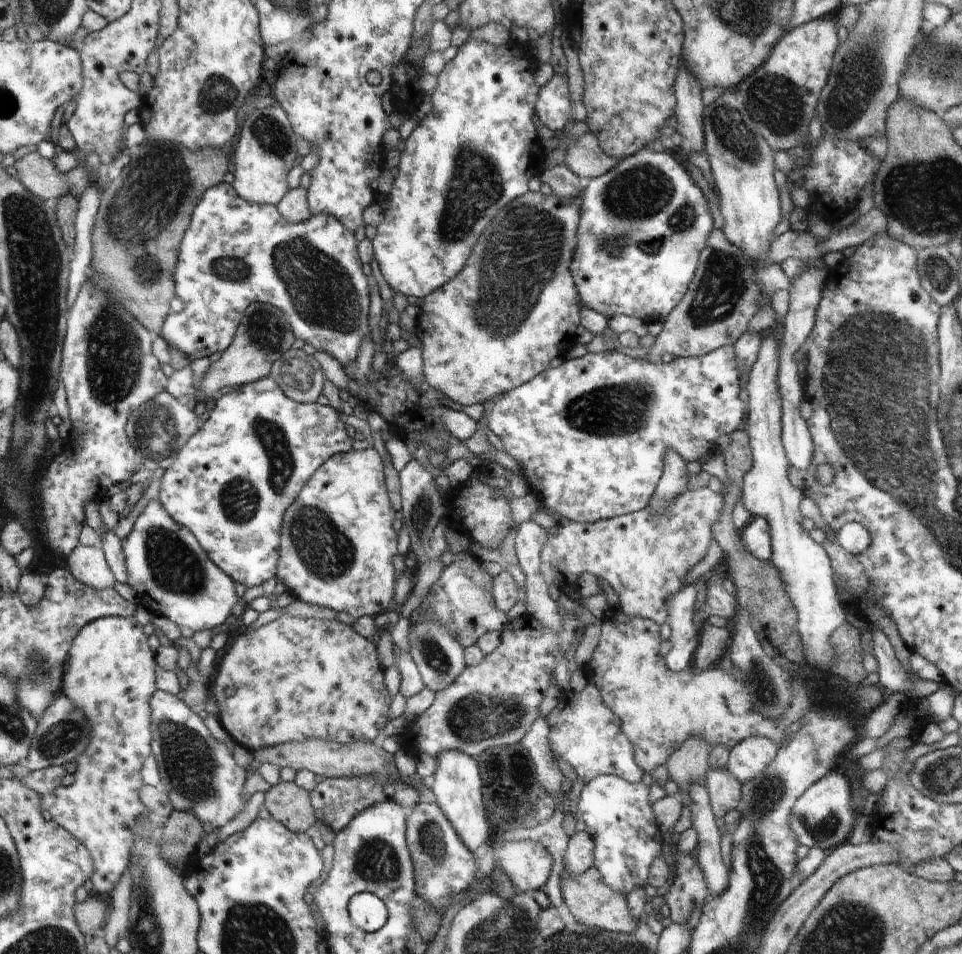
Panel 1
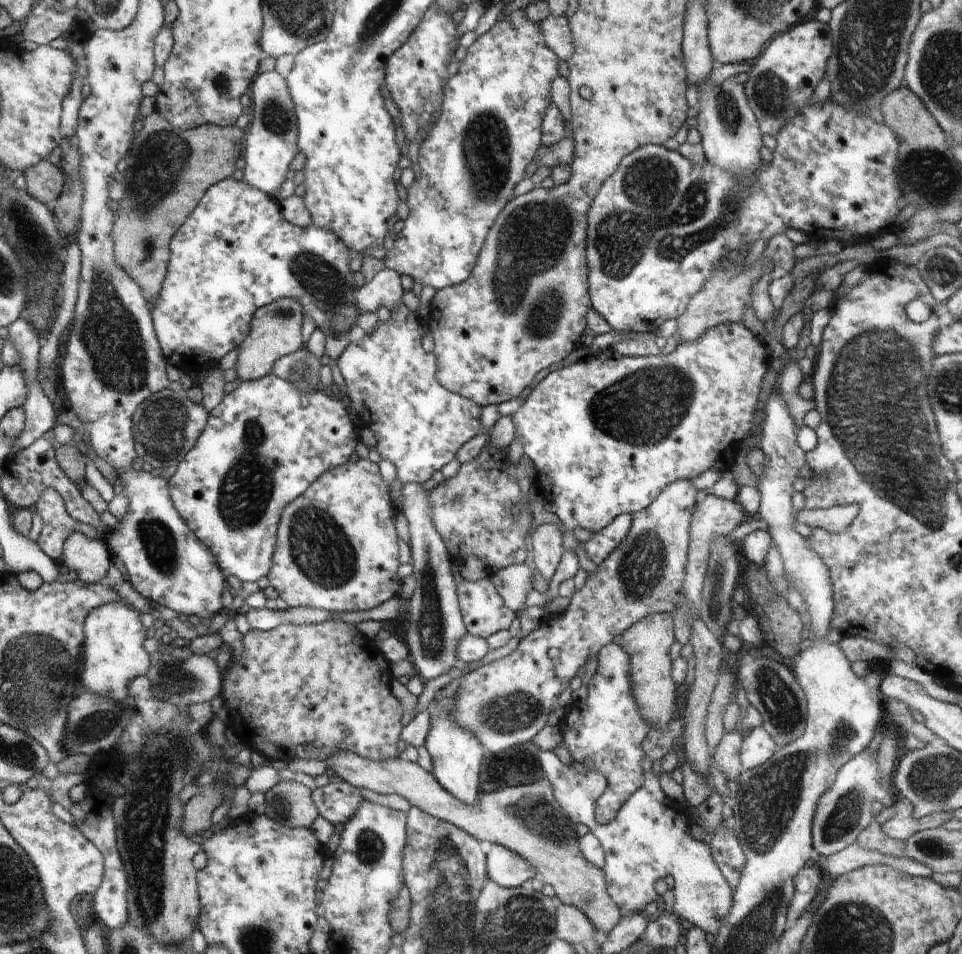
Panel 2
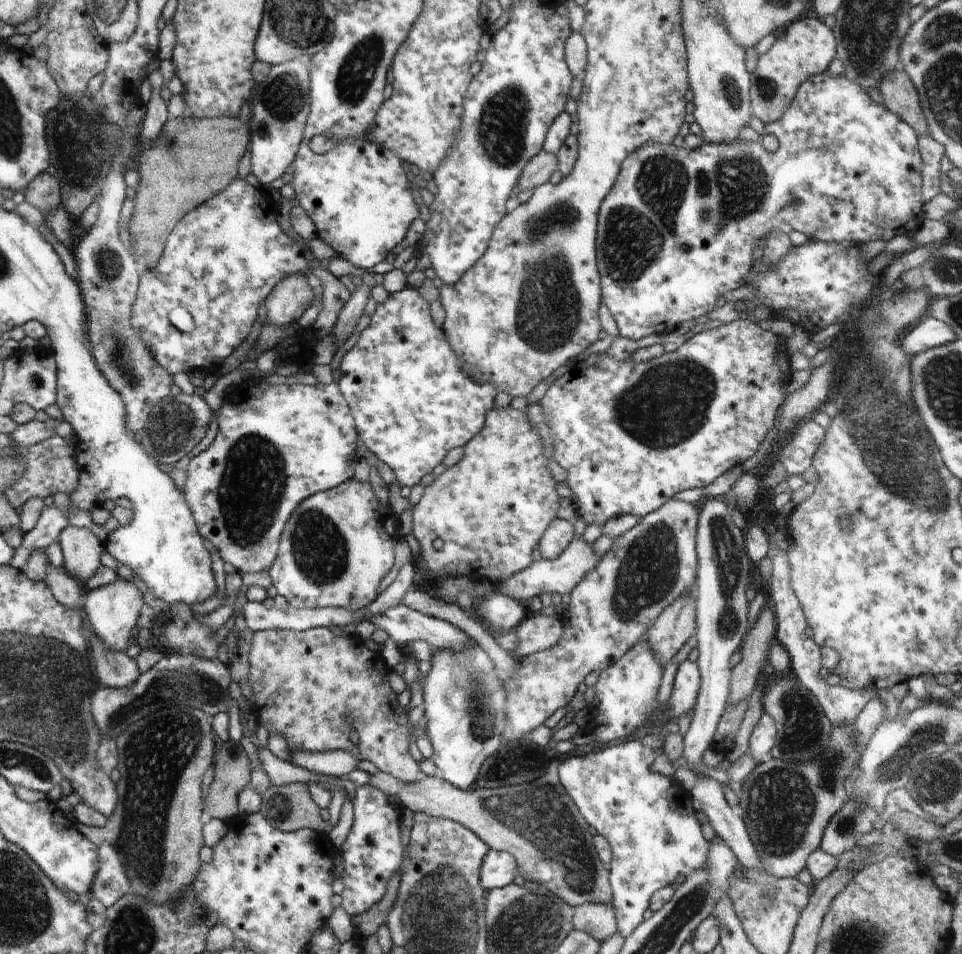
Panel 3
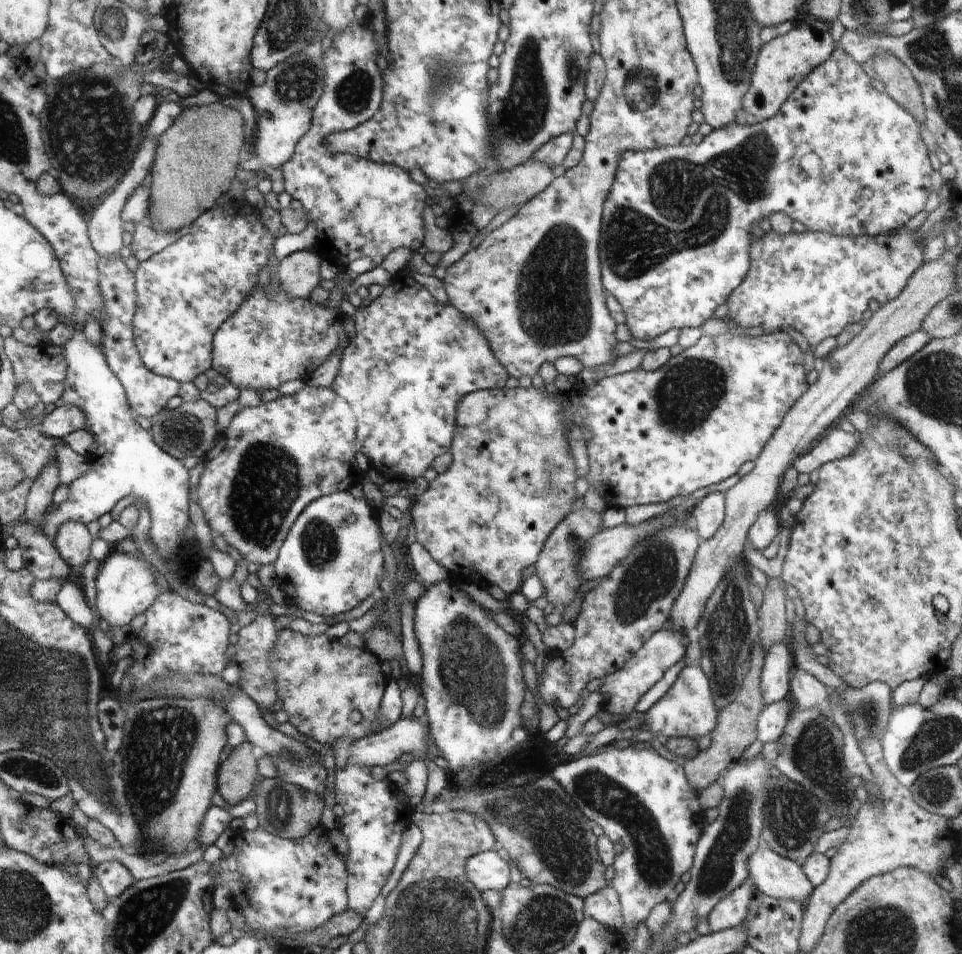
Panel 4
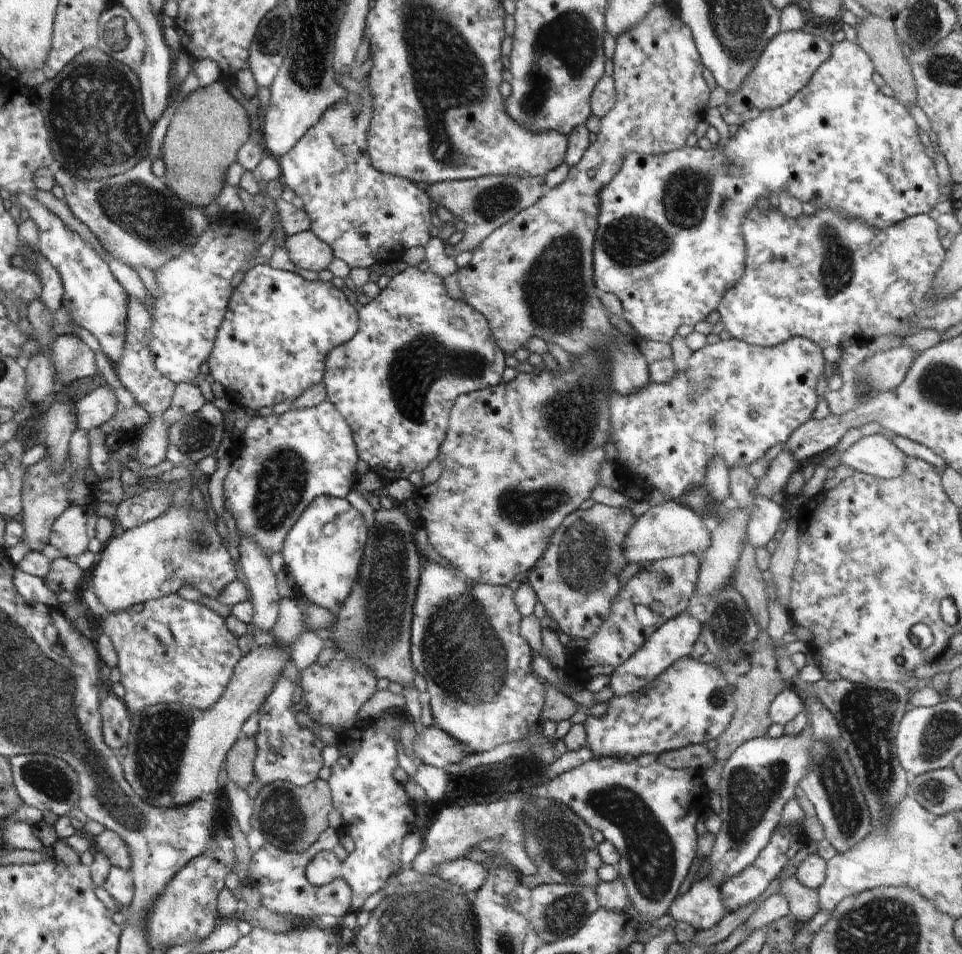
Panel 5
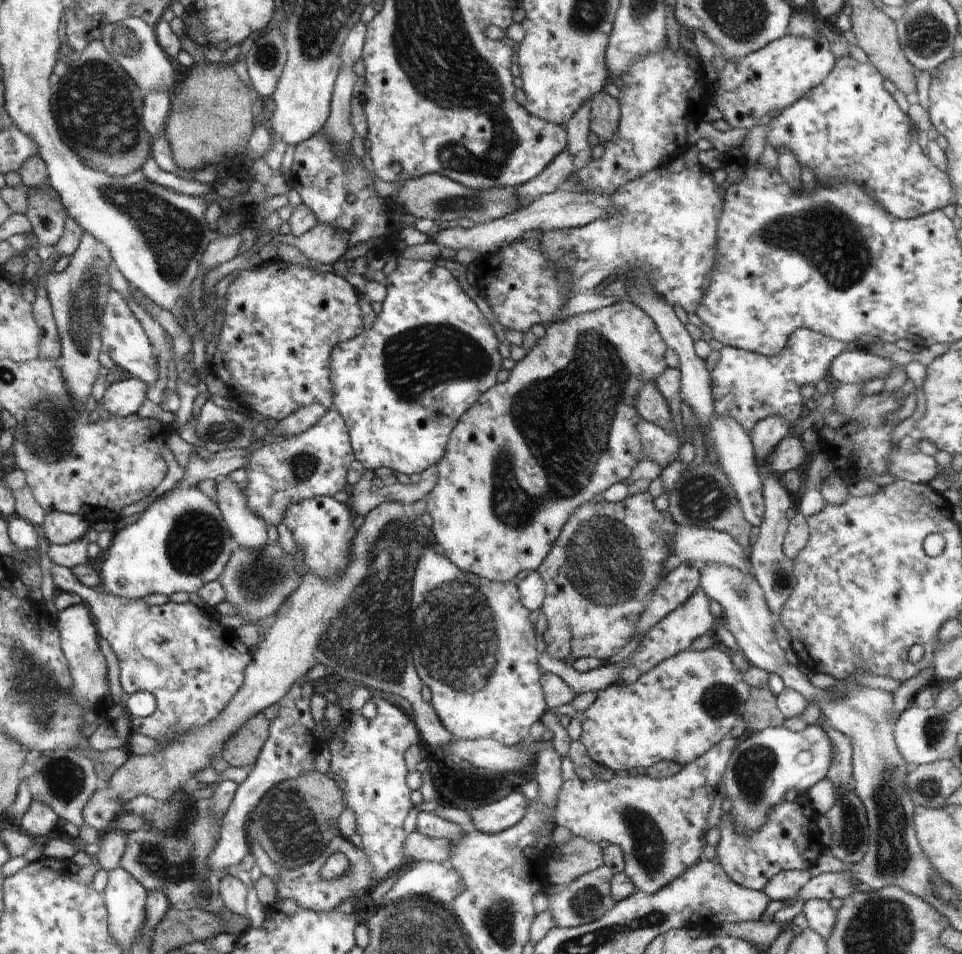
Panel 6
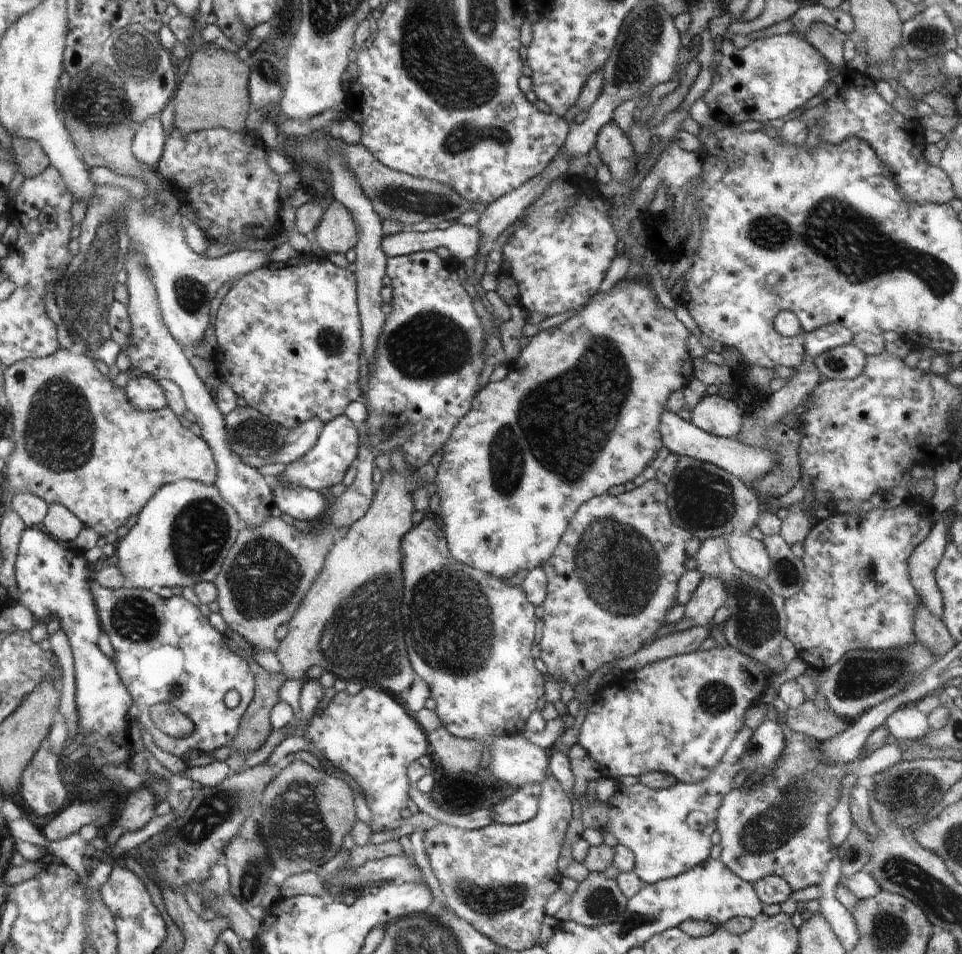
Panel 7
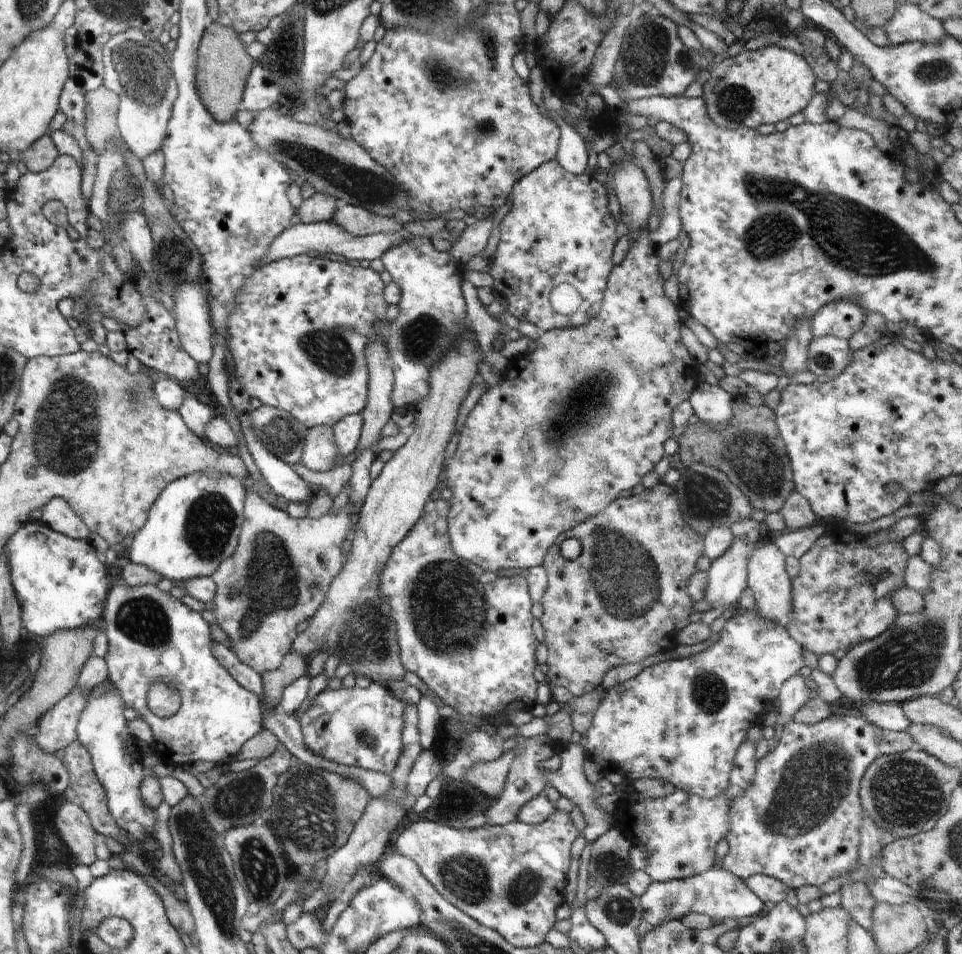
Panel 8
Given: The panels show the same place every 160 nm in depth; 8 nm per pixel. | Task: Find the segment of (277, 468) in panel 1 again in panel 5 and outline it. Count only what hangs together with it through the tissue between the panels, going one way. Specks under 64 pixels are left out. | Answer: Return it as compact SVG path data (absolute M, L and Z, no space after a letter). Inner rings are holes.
M324 400L314 408L292 408L284 414L253 417L243 434L234 434L229 452L230 470L224 479L224 504L232 512L240 536L250 538L264 554L282 551L290 528L316 497L330 496L346 499L354 490L357 478L356 464L359 460L352 430L341 412L332 402Z

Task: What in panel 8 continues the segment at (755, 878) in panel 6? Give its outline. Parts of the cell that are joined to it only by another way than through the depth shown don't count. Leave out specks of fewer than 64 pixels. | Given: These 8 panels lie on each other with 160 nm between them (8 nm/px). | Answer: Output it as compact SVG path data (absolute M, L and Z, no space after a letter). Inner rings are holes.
M830 715L828 718L811 725L795 723L794 721L784 724L782 732L780 732L780 740L774 742L770 751L757 762L753 783L730 807L730 830L726 836L729 842L729 852L722 861L721 868L742 880L755 874L777 878L787 887L794 889L804 885L822 886L832 878L840 878L844 874L850 874L854 870L858 870L862 863L859 860L861 828L866 816L861 805L861 797L858 796L858 788L860 788L860 780L862 780L866 768L878 756L878 744L882 744L877 737L881 733L876 732L876 729L877 726L869 723L864 717L848 715Z

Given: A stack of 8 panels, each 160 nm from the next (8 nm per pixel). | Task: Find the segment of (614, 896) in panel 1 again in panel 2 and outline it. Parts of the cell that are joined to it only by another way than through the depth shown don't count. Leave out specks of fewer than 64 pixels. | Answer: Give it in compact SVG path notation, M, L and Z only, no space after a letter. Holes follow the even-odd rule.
M341 751L327 761L329 773L355 788L382 795L398 794L406 798L411 807L420 808L430 816L464 830L480 843L500 844L520 854L534 866L536 877L552 886L563 905L578 908L586 916L601 938L621 919L614 900L606 890L604 872L582 858L577 846L579 834L572 830L574 826L570 826L569 818L560 810L552 794L552 786L543 776L540 782L528 786L502 788L495 792L481 790L478 802L474 806L466 806L448 794L432 773L404 757L386 762L371 761L350 751Z

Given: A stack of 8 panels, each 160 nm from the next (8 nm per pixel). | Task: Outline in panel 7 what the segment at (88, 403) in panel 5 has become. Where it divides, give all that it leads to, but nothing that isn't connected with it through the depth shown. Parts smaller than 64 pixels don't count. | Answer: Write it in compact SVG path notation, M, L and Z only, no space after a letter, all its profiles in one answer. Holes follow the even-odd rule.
M132 377L125 389L131 403L140 410L157 411L167 405L163 386L152 377Z

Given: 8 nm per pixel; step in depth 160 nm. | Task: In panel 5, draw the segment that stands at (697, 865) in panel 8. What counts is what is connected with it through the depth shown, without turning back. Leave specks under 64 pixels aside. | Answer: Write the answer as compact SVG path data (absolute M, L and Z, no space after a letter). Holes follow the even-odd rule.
M599 757L557 775L546 785L545 794L574 810L593 831L599 830L607 842L616 846L619 878L626 888L629 906L642 918L658 921L668 914L697 858L696 822L711 812L710 791L704 784L703 772L694 768L670 769L657 759L626 761L619 757L609 760Z

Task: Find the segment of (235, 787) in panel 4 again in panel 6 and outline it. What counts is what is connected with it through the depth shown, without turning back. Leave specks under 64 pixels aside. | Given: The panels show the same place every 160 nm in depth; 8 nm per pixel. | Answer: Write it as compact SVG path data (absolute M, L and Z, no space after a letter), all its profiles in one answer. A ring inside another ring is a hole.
M264 713L250 717L231 737L223 742L222 756L231 766L249 769L261 754L269 738L271 722Z

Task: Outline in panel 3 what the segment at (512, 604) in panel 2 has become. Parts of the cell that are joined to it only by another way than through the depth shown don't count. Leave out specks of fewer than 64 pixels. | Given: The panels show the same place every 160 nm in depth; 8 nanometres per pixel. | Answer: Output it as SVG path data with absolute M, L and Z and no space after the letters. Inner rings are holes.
M582 536L574 537L557 559L553 561L541 559L540 561L532 562L523 571L517 572L506 582L496 586L496 591L511 596L514 600L520 601L525 605L534 596L540 596L546 592L550 594L558 592L558 594L562 595L571 594L574 587L597 567L599 560L600 558L594 554L593 544L584 541Z

